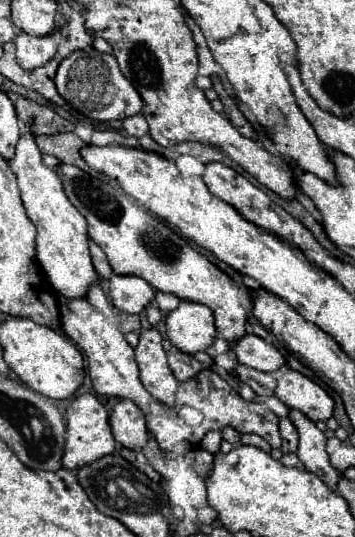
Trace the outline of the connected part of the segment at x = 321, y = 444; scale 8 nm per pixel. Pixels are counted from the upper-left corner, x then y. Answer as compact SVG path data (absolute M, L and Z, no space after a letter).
M291 410L289 420L295 424L295 428L301 434L297 456L301 458L301 462L305 464L305 468L309 472L317 474L329 488L335 490L339 472L335 468L331 468L331 464L329 464L329 456L325 452L325 442L327 442L325 434L315 426L313 420L309 420L299 410Z

